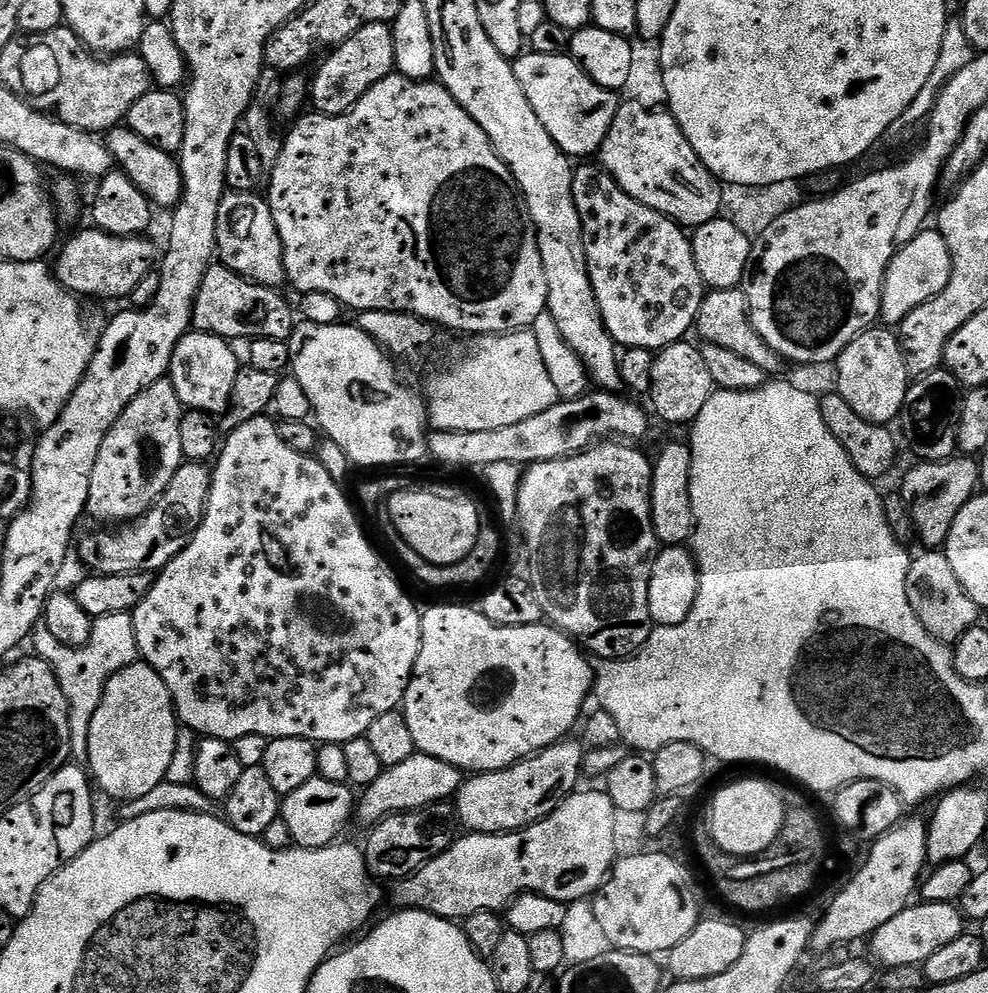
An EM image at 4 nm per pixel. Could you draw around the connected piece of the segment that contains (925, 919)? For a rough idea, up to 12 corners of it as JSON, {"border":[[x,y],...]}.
{"border":[[913,903],[870,937],[885,969],[965,935],[956,904]]}

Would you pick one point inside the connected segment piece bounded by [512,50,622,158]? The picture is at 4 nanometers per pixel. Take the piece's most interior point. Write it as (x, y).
(577, 113)

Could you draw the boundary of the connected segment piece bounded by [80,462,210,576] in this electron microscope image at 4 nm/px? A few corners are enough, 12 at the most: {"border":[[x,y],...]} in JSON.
{"border":[[181,464],[147,514],[81,546],[101,576],[159,573],[194,538],[210,472]]}

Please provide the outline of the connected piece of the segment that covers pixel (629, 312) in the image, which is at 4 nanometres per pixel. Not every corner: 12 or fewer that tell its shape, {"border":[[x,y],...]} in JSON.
{"border":[[599,166],[572,193],[617,345],[693,331],[706,295],[689,233]]}

